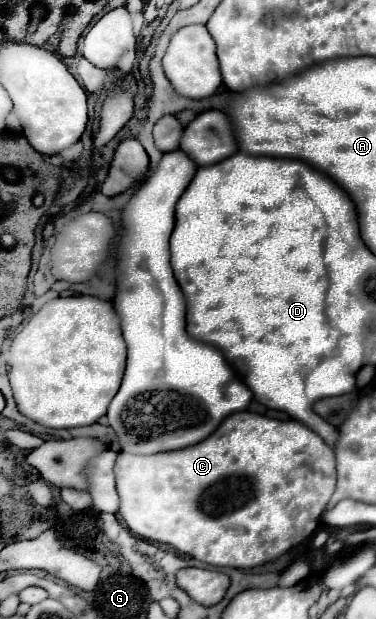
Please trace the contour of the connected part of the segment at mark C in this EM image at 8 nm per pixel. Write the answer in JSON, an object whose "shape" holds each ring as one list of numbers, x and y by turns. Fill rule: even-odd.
{"shape":[[250,411,228,415,208,439,192,447,156,455,132,455,120,451,114,473,116,491,120,495,118,513,134,535,148,541,168,543,178,553,190,555,208,565,236,569,264,565,306,541,316,531,320,515,324,513,336,487,334,451,320,435,300,421,278,421],[208,487,224,487,222,507,226,511,214,513,200,505]]}

